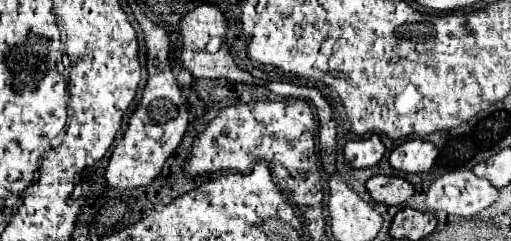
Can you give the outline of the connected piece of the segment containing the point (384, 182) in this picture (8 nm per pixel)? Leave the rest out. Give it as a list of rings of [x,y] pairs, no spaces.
[[[374,175],[368,179],[366,189],[370,197],[382,205],[402,205],[414,193],[414,185],[410,185],[406,179],[384,175]]]

